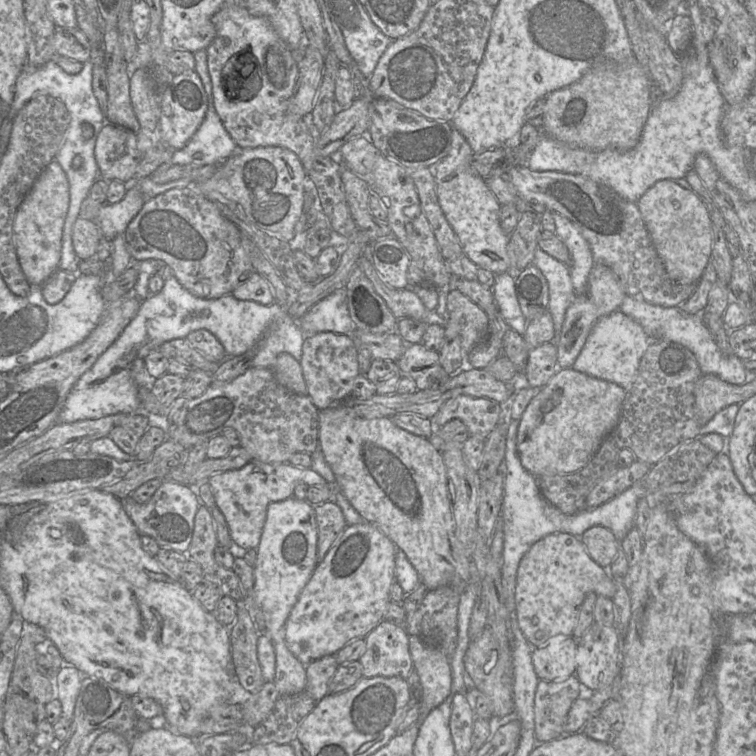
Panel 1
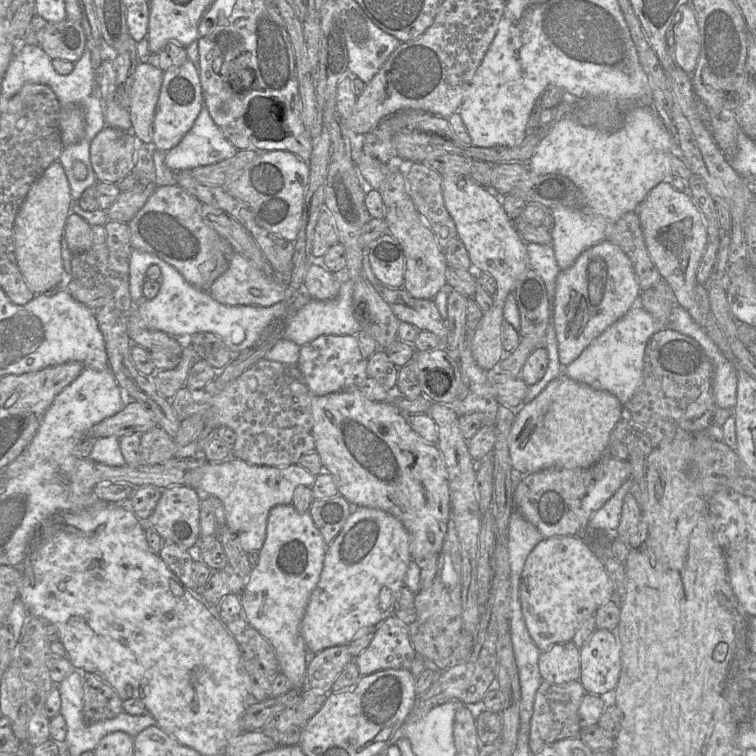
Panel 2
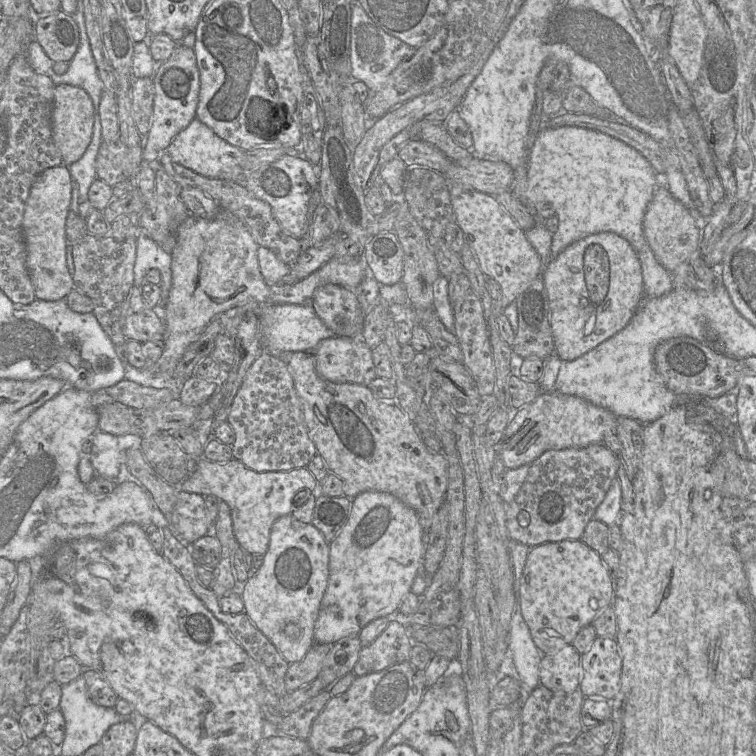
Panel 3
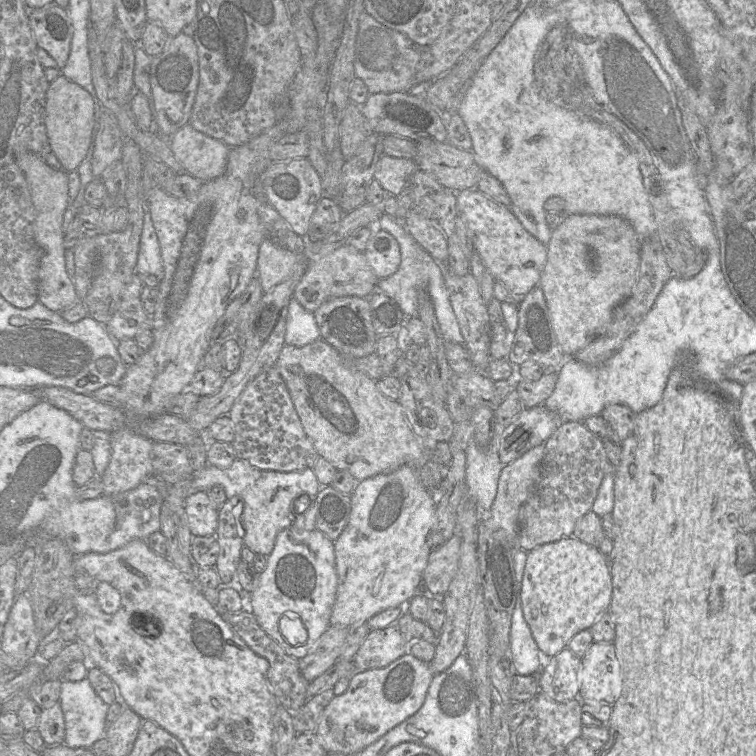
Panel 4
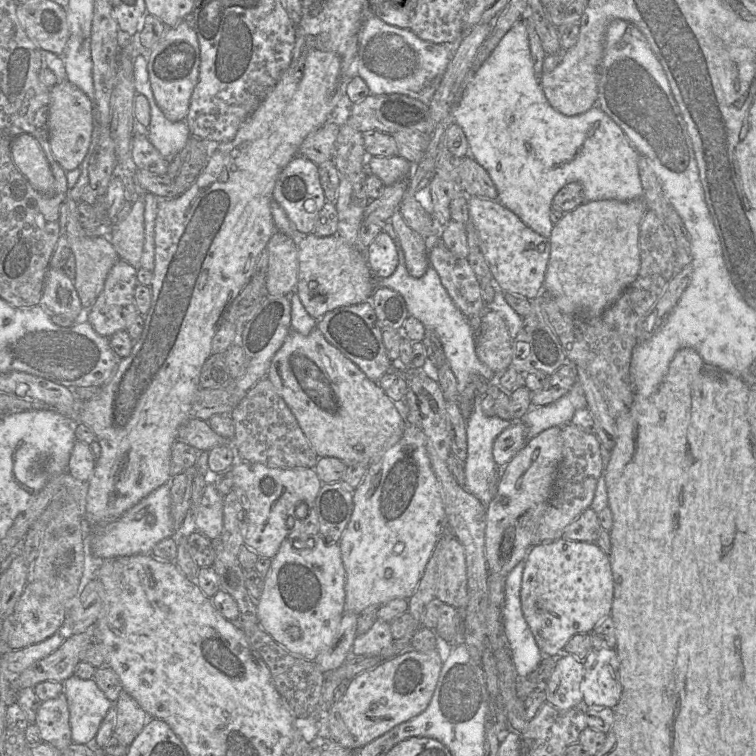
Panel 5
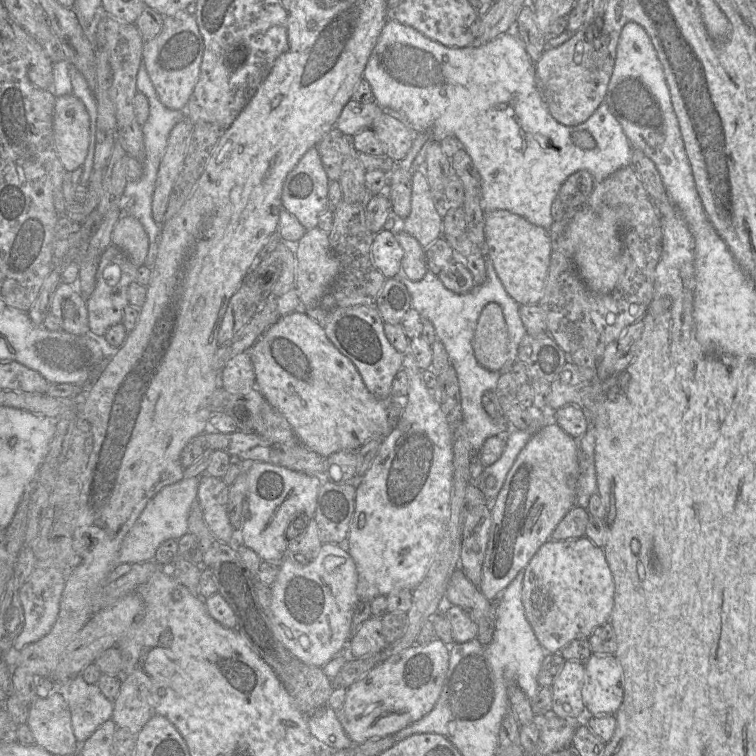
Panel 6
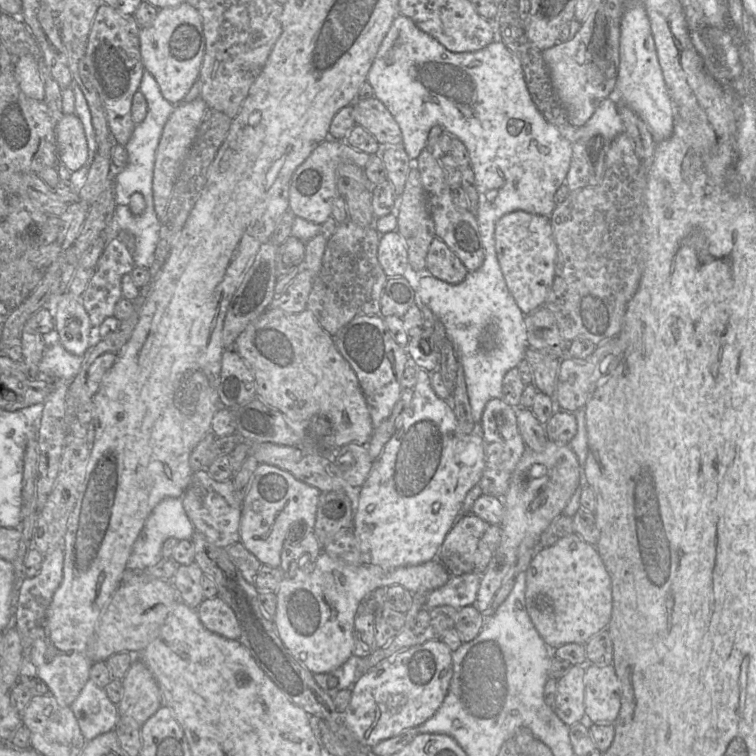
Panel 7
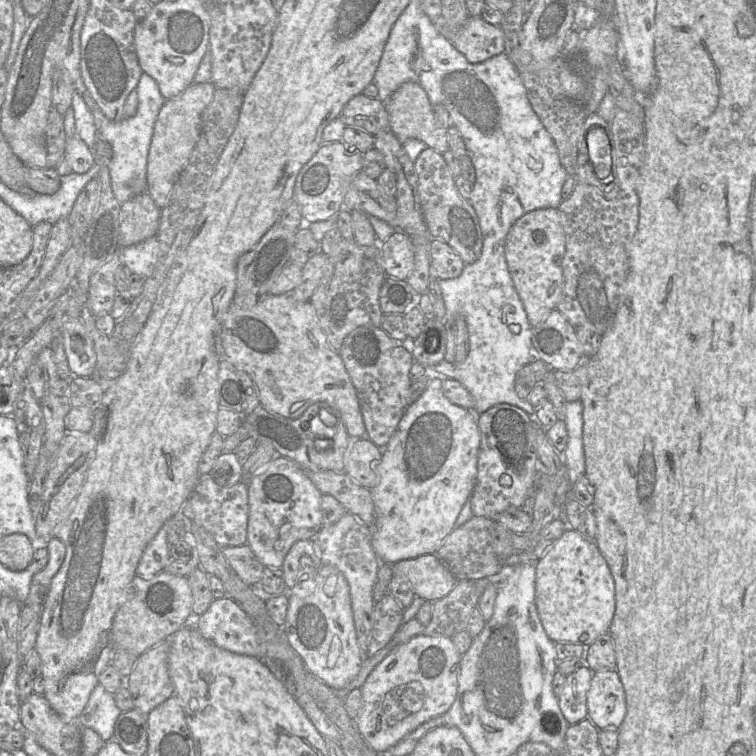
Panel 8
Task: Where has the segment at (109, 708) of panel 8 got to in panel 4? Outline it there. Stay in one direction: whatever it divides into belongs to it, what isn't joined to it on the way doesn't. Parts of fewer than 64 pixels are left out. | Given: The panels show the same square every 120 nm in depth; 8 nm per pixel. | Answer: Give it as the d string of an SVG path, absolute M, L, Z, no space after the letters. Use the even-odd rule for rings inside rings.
M86 677L80 681L62 681L59 702L66 726L63 744L70 748L91 748L97 740L104 736L109 705L97 695Z

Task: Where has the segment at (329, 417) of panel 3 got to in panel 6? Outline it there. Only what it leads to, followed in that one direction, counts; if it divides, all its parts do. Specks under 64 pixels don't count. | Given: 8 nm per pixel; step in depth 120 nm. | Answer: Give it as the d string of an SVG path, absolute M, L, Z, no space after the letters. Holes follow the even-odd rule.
M293 311L271 325L249 349L249 355L256 375L256 387L263 397L275 407L289 422L302 445L327 458L342 450L358 451L362 445L376 438L386 437L393 427L390 426L387 402L377 399L366 387L354 363L340 352L327 337L324 327L310 317L306 312Z

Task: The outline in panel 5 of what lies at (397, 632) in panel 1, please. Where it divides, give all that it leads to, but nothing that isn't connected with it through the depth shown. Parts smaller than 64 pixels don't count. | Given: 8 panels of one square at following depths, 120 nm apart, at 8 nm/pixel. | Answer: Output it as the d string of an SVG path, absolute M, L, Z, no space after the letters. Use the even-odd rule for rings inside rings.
M378 619L364 634L357 635L351 649L354 656L380 656L393 643L390 624Z

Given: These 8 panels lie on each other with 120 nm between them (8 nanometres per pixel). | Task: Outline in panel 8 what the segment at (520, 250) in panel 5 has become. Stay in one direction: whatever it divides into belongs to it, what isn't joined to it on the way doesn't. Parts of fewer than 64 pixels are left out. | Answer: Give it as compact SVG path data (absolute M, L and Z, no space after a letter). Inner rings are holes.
M558 208L538 209L523 215L506 236L505 258L508 270L532 327L543 323L561 300L565 251L565 233Z

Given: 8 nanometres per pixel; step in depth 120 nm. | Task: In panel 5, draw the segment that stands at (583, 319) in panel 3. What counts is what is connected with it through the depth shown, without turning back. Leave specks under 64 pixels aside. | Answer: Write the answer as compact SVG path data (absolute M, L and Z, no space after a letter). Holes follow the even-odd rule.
M643 198L588 201L566 212L553 226L543 286L563 312L598 317L636 280L640 225L647 211Z

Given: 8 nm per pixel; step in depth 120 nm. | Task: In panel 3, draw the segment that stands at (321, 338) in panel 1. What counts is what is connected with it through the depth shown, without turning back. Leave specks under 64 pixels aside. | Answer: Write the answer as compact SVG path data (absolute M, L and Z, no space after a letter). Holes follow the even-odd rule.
M361 337L327 338L313 353L317 374L329 382L368 386L377 377L372 349Z

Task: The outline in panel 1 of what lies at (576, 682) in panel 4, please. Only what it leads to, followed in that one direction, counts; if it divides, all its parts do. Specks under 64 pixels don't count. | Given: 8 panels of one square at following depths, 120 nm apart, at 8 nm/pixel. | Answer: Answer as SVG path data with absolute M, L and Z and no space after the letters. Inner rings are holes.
M558 636L540 647L533 647L532 662L538 678L556 681L576 673L577 640Z

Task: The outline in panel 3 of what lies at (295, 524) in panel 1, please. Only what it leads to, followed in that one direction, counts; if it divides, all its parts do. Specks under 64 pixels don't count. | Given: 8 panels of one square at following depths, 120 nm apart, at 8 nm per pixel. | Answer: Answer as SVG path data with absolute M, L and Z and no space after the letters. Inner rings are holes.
M291 514L273 523L263 564L246 581L241 595L244 612L289 664L302 660L315 642L314 625L328 585L330 555L330 543L312 523L294 528L292 520Z

